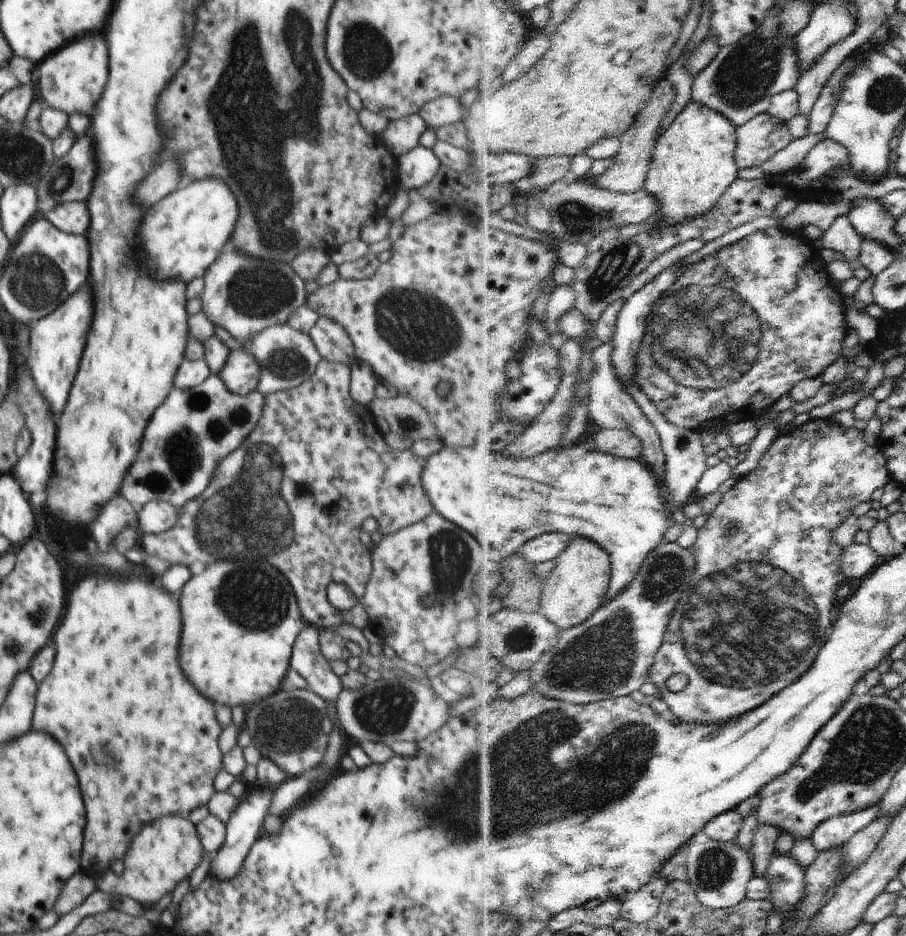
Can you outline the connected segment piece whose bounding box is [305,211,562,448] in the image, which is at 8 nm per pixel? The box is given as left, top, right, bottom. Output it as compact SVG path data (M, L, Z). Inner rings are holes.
M440 211L433 214L430 219L407 227L405 233L393 244L391 252L392 258L389 258L388 262L382 263L372 278L348 280L339 277L336 282L328 284L328 286L321 286L315 292L307 293L305 304L312 310L316 310L319 316L326 316L326 318L334 320L348 332L348 336L352 338L352 344L354 344L357 362L366 362L380 381L388 382L390 386L394 386L398 390L398 395L410 396L422 408L426 408L444 445L450 448L473 447L476 444L478 432L484 432L484 430L492 432L496 423L504 418L499 402L500 394L504 394L504 390L508 388L524 352L524 338L528 340L528 334L530 334L530 310L534 312L533 306L542 292L542 282L552 278L554 290L559 287L553 277L556 265L562 264L558 258L558 252L554 246L541 240L516 236L516 232L508 221L504 223L482 219L474 221L447 211ZM440 382L448 382L451 386L450 392L444 398L440 398L436 392Z

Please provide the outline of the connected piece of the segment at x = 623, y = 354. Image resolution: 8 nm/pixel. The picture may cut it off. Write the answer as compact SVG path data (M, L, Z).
M672 266L666 272L658 275L658 278L651 282L638 292L634 294L627 303L625 303L622 313L619 316L619 328L615 339L613 340L615 352L613 354L614 366L616 367L616 374L620 382L629 389L630 386L640 386L638 382L638 354L640 348L644 344L644 336L646 336L646 328L648 328L648 318L654 312L654 304L664 297L666 290L670 290L684 274L688 272L687 266Z

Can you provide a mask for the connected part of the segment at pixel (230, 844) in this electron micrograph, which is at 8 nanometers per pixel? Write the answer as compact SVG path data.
M273 788L254 790L252 794L247 794L241 799L238 808L230 816L232 820L225 822L226 838L224 839L222 848L211 856L212 862L210 862L208 875L214 876L218 880L232 880L242 870L242 862L246 860L246 856L250 852L250 844L254 844L262 833L262 824L269 813L270 804L272 804L273 791Z

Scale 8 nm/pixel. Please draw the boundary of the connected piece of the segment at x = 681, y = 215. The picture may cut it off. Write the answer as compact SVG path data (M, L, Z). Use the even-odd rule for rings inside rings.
M690 102L679 113L670 127L661 135L656 156L651 164L649 178L644 188L655 194L662 204L662 215L648 218L648 224L684 224L696 218L706 216L712 212L718 202L730 189L730 186L740 178L740 165L737 161L737 149L739 148L739 127L728 116L724 116L719 110L714 110L701 102Z

